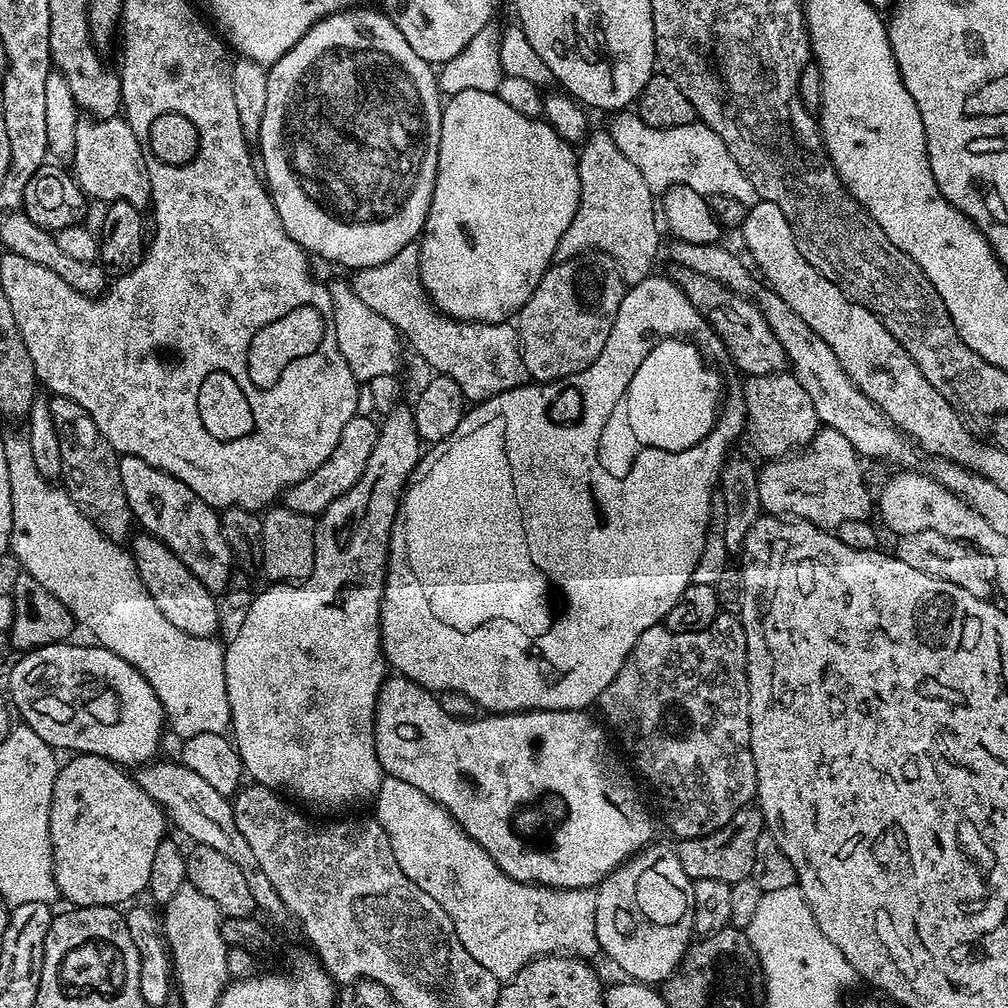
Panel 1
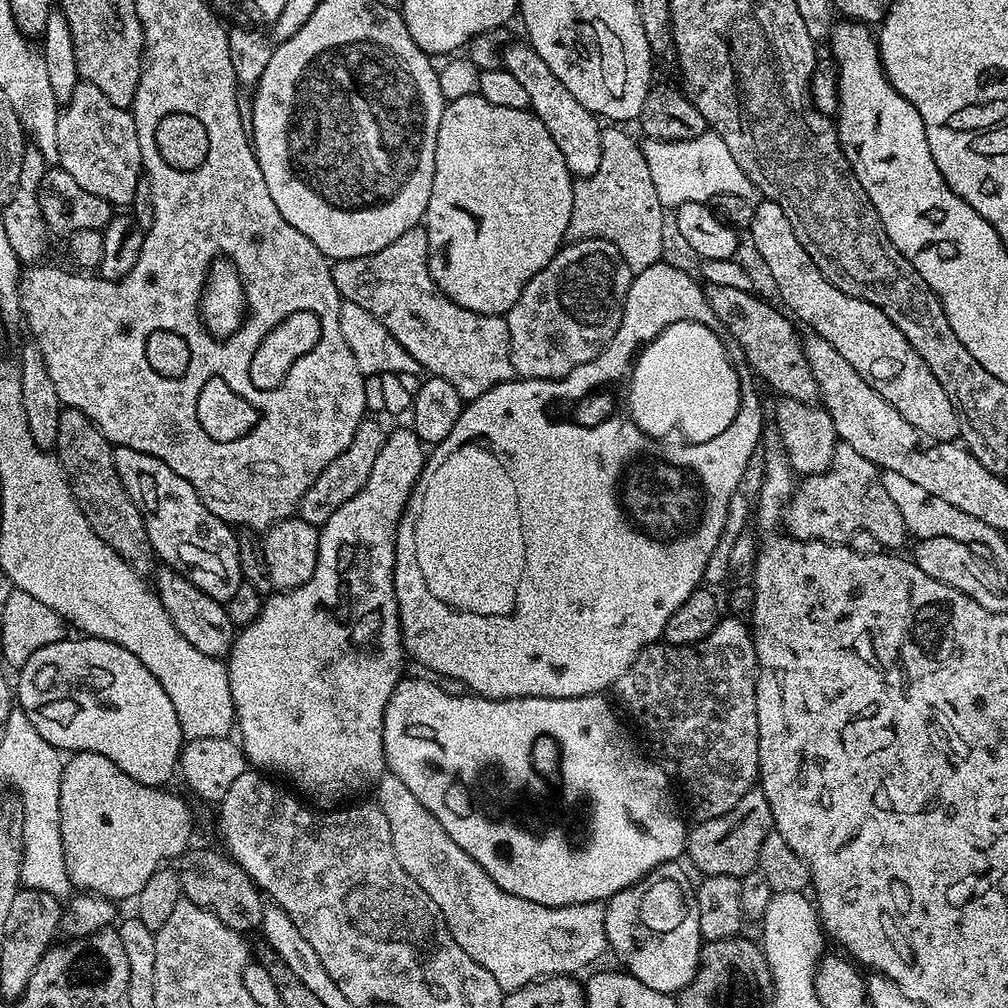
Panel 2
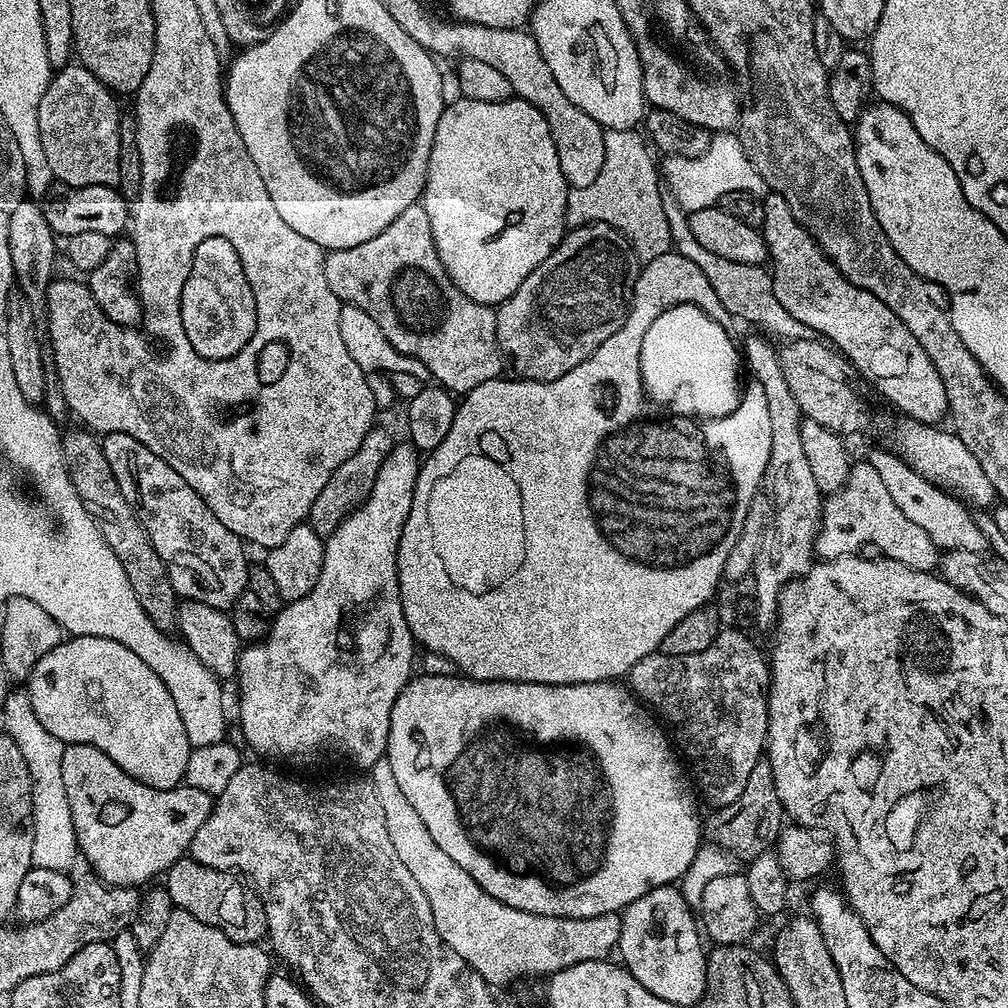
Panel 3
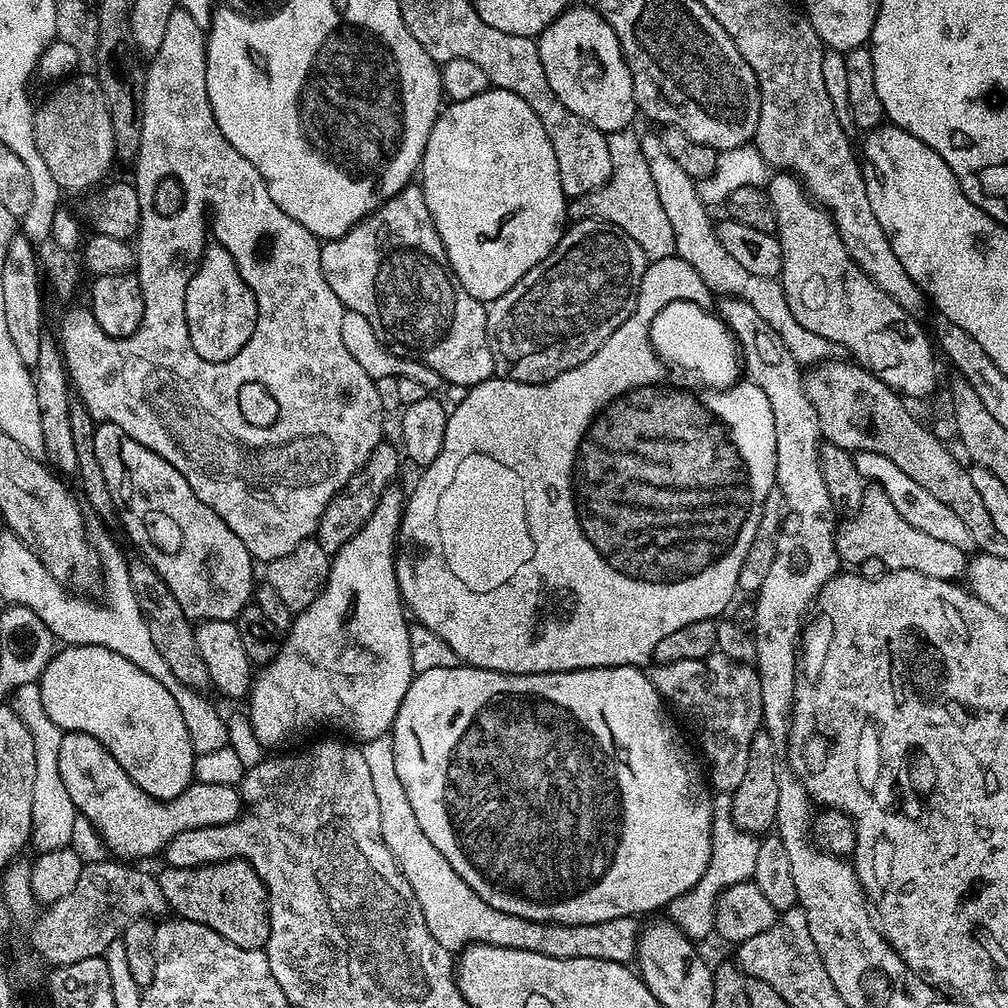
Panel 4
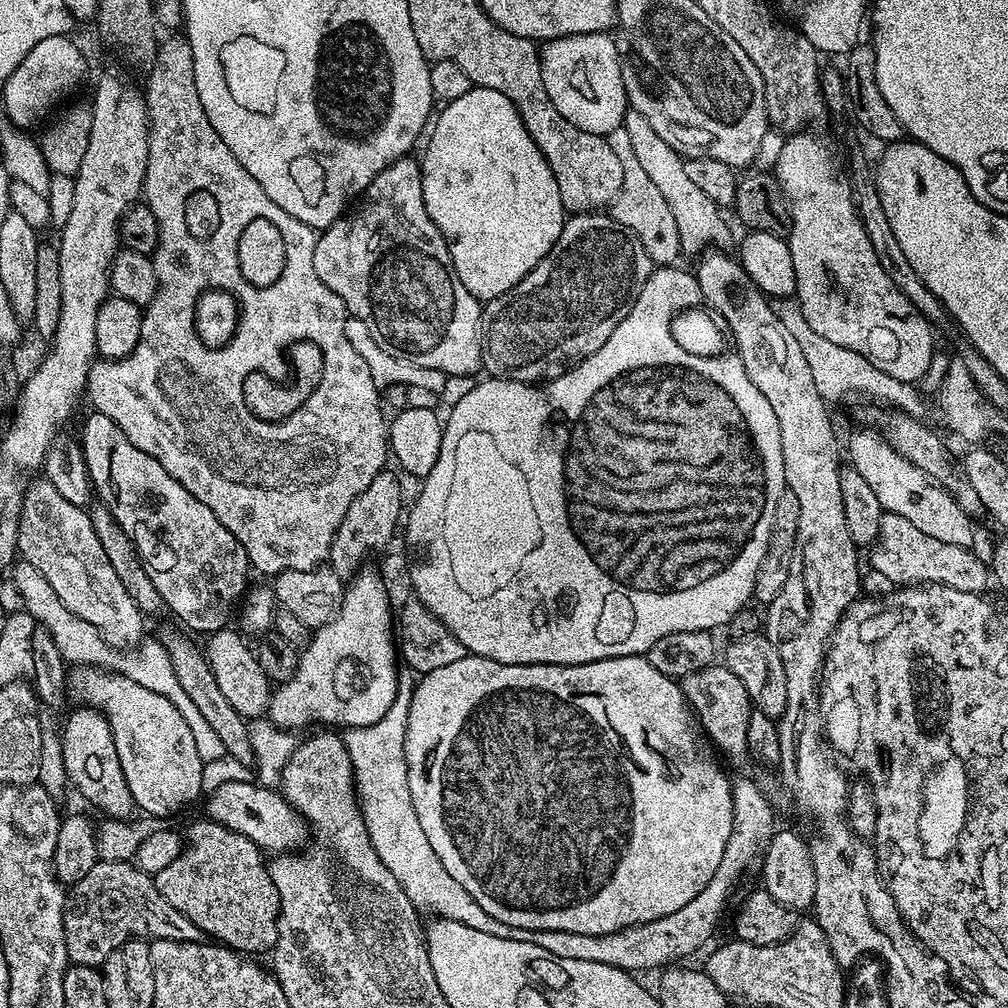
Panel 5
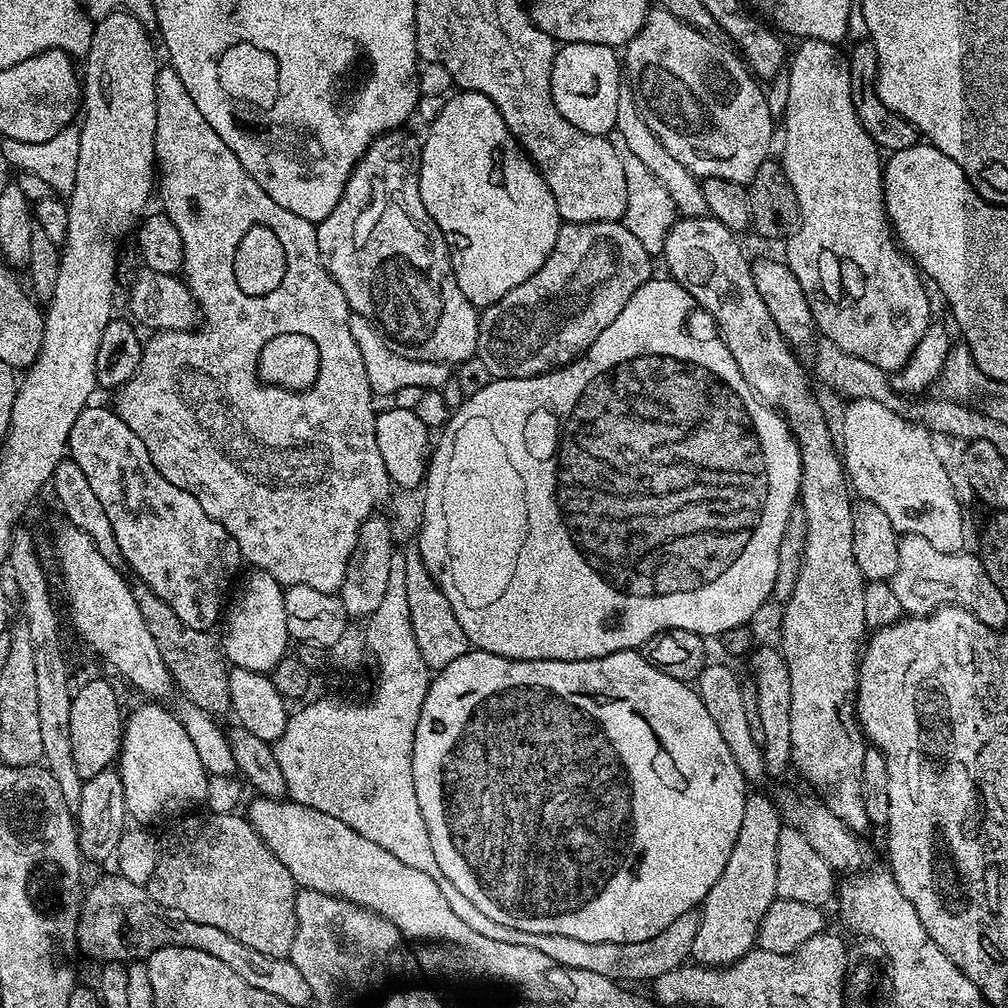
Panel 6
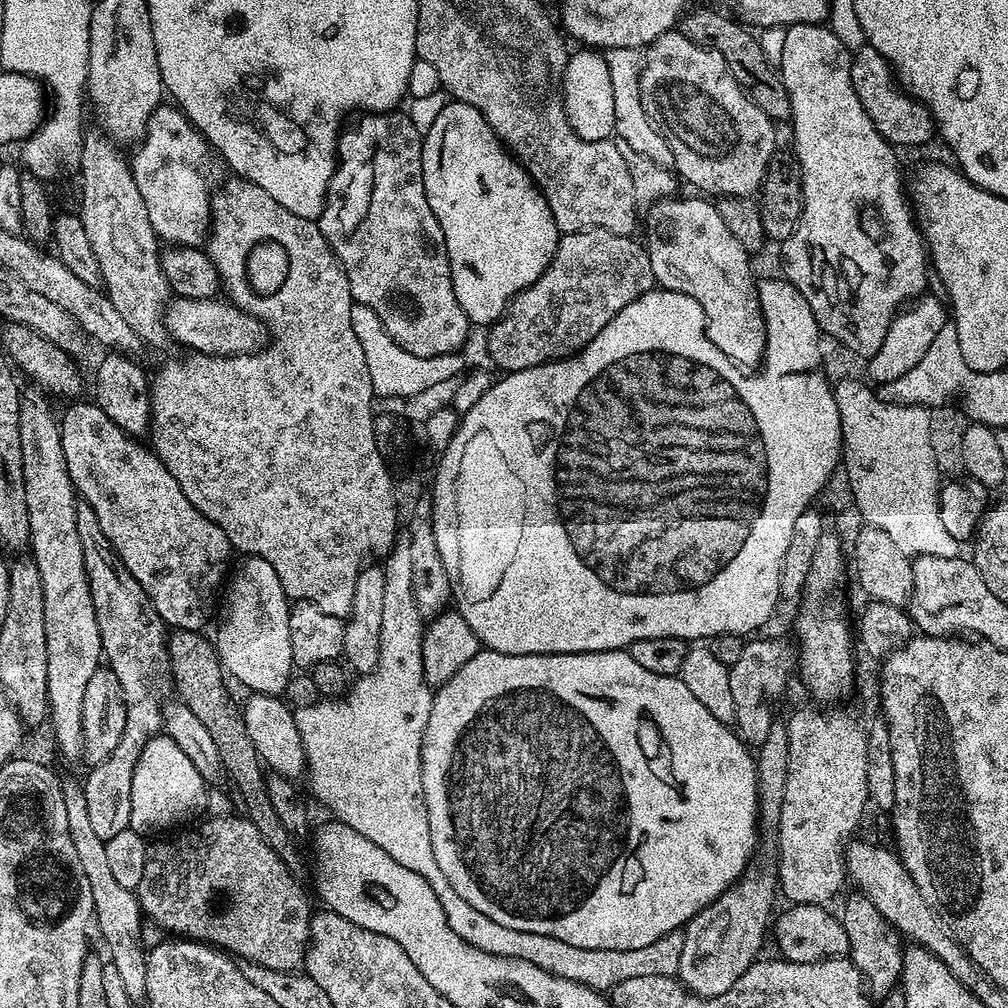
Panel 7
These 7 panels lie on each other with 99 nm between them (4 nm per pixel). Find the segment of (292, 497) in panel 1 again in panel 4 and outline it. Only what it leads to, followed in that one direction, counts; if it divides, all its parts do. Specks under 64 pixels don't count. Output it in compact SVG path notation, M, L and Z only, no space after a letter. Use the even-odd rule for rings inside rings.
M382 442L372 451L367 462L355 472L350 482L346 482L342 491L337 492L336 497L326 506L326 510L322 510L322 518L318 522L314 537L322 546L322 550L334 554L339 548L346 546L346 542L350 542L350 538L354 538L354 534L358 534L358 530L366 526L384 491L393 487L395 480L392 479L400 472L402 452L395 443L394 445L388 443Z

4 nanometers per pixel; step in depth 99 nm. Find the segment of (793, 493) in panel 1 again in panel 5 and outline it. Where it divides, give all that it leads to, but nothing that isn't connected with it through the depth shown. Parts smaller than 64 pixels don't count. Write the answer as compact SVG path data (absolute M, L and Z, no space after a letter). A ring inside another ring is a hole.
M885 512L878 526L878 538L871 545L872 560L870 567L882 570L894 586L919 586L922 584L941 584L963 592L983 593L984 587L990 584L990 572L975 556L972 548L950 546L950 542L938 542L930 534L922 534L918 526L913 526L902 514Z

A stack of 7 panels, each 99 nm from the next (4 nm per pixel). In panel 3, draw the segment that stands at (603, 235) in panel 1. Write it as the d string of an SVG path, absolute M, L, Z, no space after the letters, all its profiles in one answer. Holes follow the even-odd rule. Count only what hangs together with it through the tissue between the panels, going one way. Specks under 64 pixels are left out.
M607 130L604 145L606 158L602 158L598 178L594 178L590 186L568 189L565 225L569 229L581 228L584 224L608 224L617 228L628 237L637 257L644 262L666 254L673 242L668 219L662 210L662 176L658 164L652 161L653 153L645 137L636 130Z

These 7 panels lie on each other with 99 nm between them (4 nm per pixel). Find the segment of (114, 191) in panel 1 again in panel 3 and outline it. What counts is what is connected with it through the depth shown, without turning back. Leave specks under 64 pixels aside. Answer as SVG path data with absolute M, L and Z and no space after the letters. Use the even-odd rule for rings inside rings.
M67 64L59 69L48 84L38 108L39 138L46 153L54 180L70 186L110 185L115 187L120 181L122 166L118 162L121 146L120 118L117 97L101 82L89 68L81 64Z

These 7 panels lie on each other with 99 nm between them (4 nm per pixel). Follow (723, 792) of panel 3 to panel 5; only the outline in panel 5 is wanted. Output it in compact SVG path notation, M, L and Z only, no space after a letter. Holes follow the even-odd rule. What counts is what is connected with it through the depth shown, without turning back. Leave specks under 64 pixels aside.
M717 662L683 677L682 687L684 697L688 699L688 705L692 707L699 727L704 729L708 739L718 749L719 755L729 765L746 763L748 744L750 748L750 729L754 724L754 709L750 694L743 682L738 679L738 674L725 668L723 663Z

